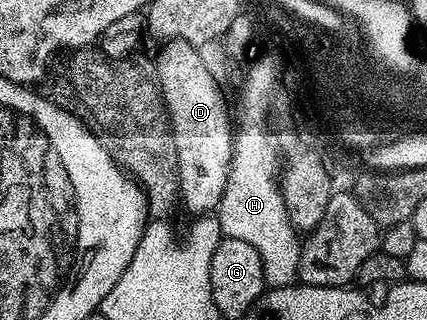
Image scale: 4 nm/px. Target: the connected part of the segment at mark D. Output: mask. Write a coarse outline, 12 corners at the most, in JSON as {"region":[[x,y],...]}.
{"region":[[172,39],[156,82],[178,194],[191,216],[222,200],[232,111],[193,43]]}

